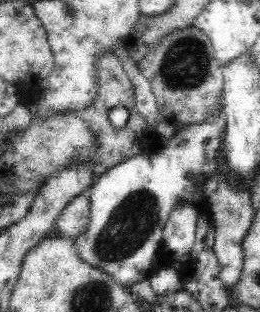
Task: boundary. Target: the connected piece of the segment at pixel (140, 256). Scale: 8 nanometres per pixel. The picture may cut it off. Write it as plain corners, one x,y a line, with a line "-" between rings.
222,109
217,110
205,122
183,126
170,140
158,138
152,148
143,154
127,158
121,164
109,168
107,172
96,176
88,190
91,208
89,222
85,230
72,241
79,259
111,275
121,286
130,287
140,280
149,279
153,274
153,258
162,244
162,234
175,204
189,202
194,206
203,203
203,193
199,193
197,183
201,177
217,172
217,160
221,158
221,136
226,130
226,118

